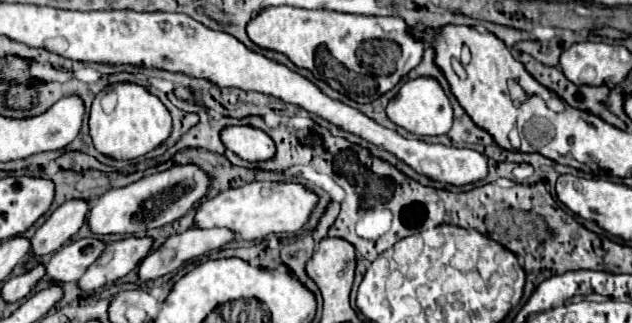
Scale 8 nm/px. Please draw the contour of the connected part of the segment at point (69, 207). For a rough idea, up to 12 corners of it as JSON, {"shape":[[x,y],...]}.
{"shape":[[65,201],[31,237],[27,257],[61,249],[85,221],[89,203]]}

